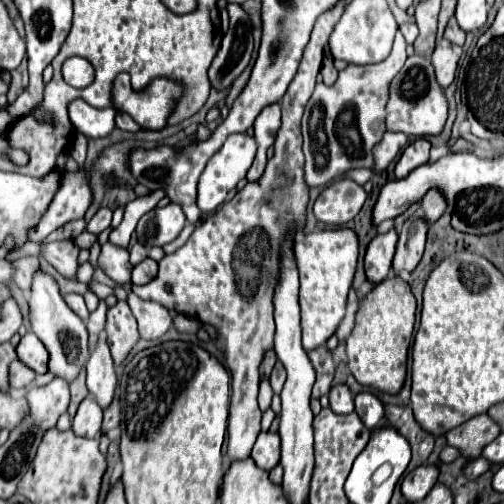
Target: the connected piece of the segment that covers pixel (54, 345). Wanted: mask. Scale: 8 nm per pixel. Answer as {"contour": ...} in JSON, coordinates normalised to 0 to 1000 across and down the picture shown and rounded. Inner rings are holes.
{"contour":[[[73,534],[65,546],[65,565],[58,581],[58,637],[65,661],[97,696],[97,736],[109,744],[133,744],[133,736],[149,736],[153,744],[161,736],[161,724],[169,724],[177,712],[173,649],[129,601],[109,550],[89,542],[85,534]]]}

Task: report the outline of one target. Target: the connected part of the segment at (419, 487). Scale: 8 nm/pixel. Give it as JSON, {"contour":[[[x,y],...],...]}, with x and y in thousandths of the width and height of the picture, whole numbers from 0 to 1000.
{"contour":[[[839,923],[839,927],[827,927],[823,935],[808,938],[796,958],[796,974],[800,974],[804,990],[835,994],[855,974],[855,966],[867,958],[867,946],[871,946],[867,923]]]}

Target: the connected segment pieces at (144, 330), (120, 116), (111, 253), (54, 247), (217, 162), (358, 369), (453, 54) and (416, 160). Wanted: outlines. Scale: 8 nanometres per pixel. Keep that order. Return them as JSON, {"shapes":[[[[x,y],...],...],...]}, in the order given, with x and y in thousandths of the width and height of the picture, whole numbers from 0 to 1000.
{"shapes":[[[[256,577],[252,601],[276,641],[276,661],[284,673],[315,673],[339,649],[339,621],[323,605],[308,597],[284,597],[268,589],[264,577]]],[[[236,220],[232,224],[232,232],[228,232],[228,244],[232,244],[232,252],[236,256],[244,256],[244,260],[264,260],[264,264],[272,264],[272,260],[280,260],[280,252],[252,228],[252,224],[244,224],[244,220]]],[[[208,482],[200,490],[200,506],[196,506],[196,530],[236,565],[244,562],[260,562],[260,522],[256,522],[256,498],[248,490],[224,486],[224,482]]],[[[129,474],[129,478],[109,478],[109,482],[93,482],[85,490],[85,510],[129,550],[149,558],[153,534],[157,534],[157,486],[145,474]]],[[[486,264],[458,268],[446,288],[411,319],[411,331],[403,335],[395,351],[395,371],[391,371],[391,407],[403,423],[423,423],[450,391],[450,383],[490,347],[502,315],[506,315],[506,276]]],[[[776,550],[744,565],[716,597],[704,649],[688,673],[688,728],[700,748],[736,772],[792,780],[808,748],[808,696],[823,645],[823,589],[796,550]]],[[[875,77],[855,109],[855,125],[863,133],[863,153],[867,153],[867,165],[883,177],[899,165],[903,157],[903,141],[907,141],[907,125],[911,125],[911,113],[915,113],[915,93]]],[[[827,276],[819,280],[792,312],[788,319],[788,331],[784,331],[784,347],[792,355],[808,351],[823,331],[839,327],[851,319],[851,296],[855,296],[855,284],[847,276]]]]}

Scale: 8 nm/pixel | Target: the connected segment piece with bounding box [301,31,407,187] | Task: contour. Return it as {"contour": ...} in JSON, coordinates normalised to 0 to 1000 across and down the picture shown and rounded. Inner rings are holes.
{"contour":[[[788,62],[784,69],[784,85],[780,85],[780,101],[776,109],[748,125],[748,129],[688,129],[681,141],[673,141],[673,157],[665,161],[665,169],[645,173],[641,165],[633,165],[625,173],[621,192],[613,196],[609,212],[605,212],[605,228],[601,228],[601,304],[605,304],[605,359],[613,371],[629,371],[629,367],[649,367],[657,363],[665,351],[681,347],[688,335],[708,335],[708,331],[728,331],[736,335],[740,327],[740,312],[736,312],[736,296],[740,288],[756,276],[756,268],[764,264],[764,204],[772,192],[772,165],[776,157],[796,141],[808,105],[804,105],[804,77],[800,65]]]}

